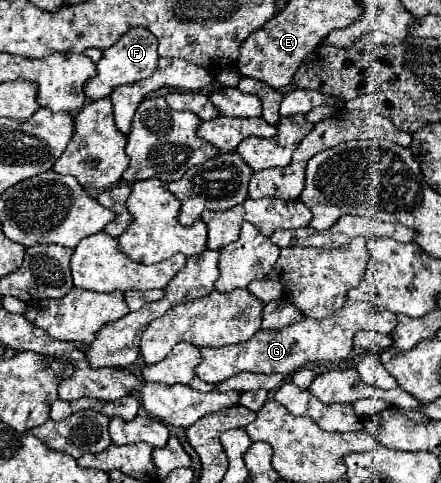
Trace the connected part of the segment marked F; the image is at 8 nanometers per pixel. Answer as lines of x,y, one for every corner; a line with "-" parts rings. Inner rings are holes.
141,27
129,29
129,33
125,33
113,47
103,51
103,57
97,63
97,75
87,81
83,91
93,101
101,99
101,97
109,97
113,87
149,77
157,69
157,59
159,59
157,37
153,37
153,33
149,33
147,29
141,29

